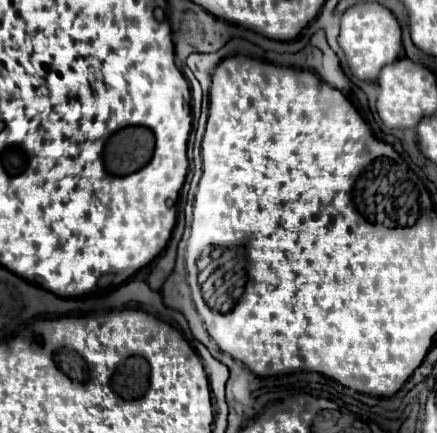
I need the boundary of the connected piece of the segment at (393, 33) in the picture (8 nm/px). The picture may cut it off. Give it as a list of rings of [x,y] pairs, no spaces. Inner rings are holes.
[[[359,2],[349,6],[341,16],[341,32],[339,32],[339,46],[343,48],[351,72],[359,80],[375,82],[381,68],[385,64],[393,64],[401,52],[401,26],[391,10],[381,6],[379,2]]]

